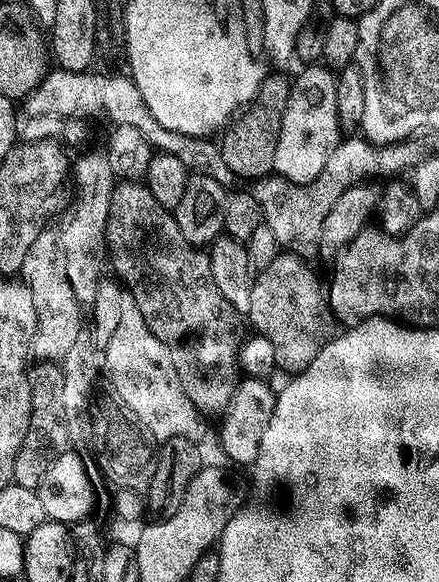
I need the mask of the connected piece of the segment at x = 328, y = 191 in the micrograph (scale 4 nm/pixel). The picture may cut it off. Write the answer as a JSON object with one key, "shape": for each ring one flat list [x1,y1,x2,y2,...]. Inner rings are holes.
{"shape":[[356,136,352,146,348,146,348,142,341,140,338,148,334,148,334,152,330,152,330,160,326,160,326,168,322,168,322,172,318,176,318,180,314,180,305,186,299,186,293,182,284,182,281,185,280,198,276,198,272,202,272,218,267,219,267,224,274,236,277,238,277,244,289,254,299,254,301,258,311,259,311,254,318,250,320,246,320,233,322,232,322,220,326,220,326,212,330,212,330,208,334,208,334,200,338,200,338,196,342,196,342,192,346,192,346,188,363,183,365,180,376,180,379,174,388,174,384,176,400,176,403,170,411,171,413,167,420,162,422,151,416,140,405,140,397,142,391,146,377,146,368,141,363,136]]}

